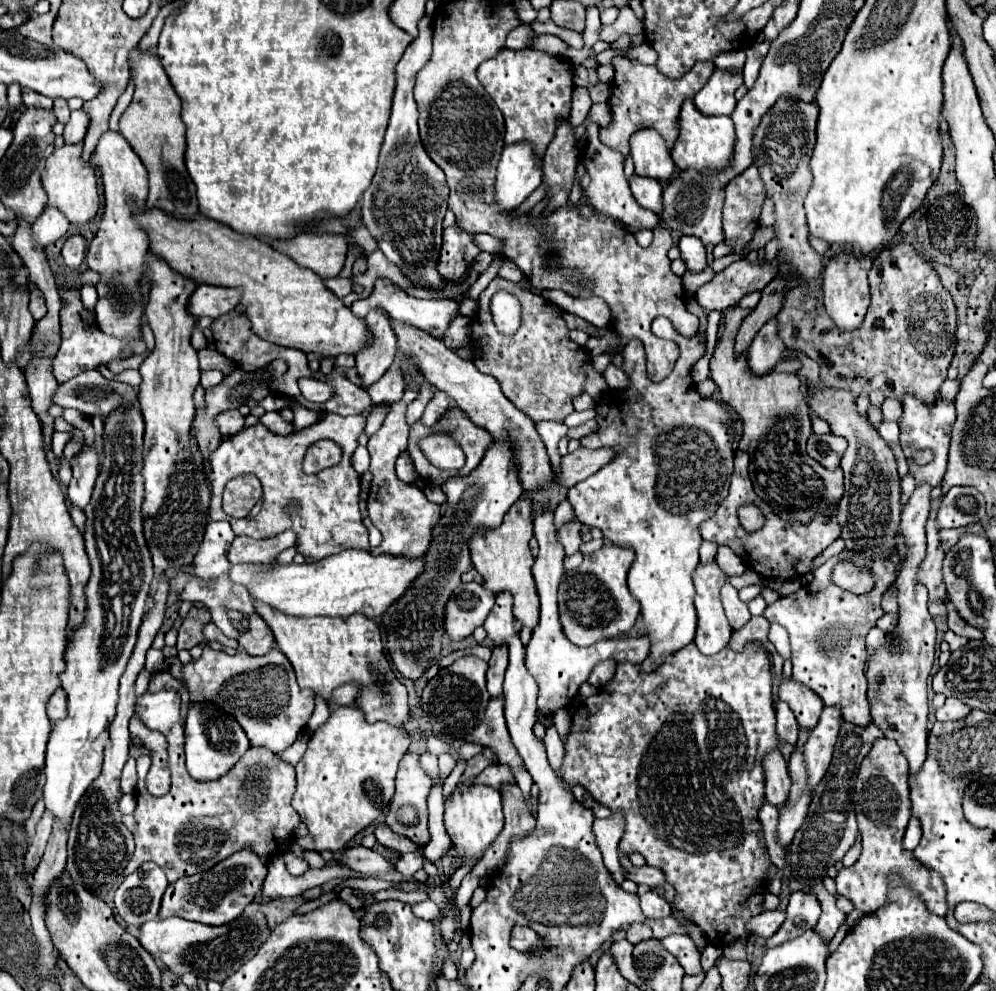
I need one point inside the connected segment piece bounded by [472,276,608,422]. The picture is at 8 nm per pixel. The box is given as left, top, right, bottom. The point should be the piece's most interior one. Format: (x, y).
(540, 370)

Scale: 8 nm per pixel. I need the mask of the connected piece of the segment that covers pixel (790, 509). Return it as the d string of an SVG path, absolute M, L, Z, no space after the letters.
M734 306L732 310L726 310L722 314L720 336L718 336L716 348L714 348L712 358L710 358L710 378L716 382L720 396L722 396L722 402L728 404L730 408L734 408L740 414L740 418L744 420L744 434L742 434L738 448L748 452L748 456L750 456L750 480L754 484L756 494L762 500L766 500L766 504L770 504L774 514L778 514L780 518L784 518L788 522L796 522L796 520L808 522L816 516L816 512L826 514L828 508L840 500L840 496L844 492L842 468L826 470L822 464L818 464L816 460L812 460L806 454L806 440L812 434L812 420L810 420L810 410L808 410L806 398L800 390L798 374L782 374L782 372L772 370L772 372L758 376L750 370L748 360L746 360L746 352L744 354L734 352L736 332L748 314L750 314L750 310L742 308L742 306Z

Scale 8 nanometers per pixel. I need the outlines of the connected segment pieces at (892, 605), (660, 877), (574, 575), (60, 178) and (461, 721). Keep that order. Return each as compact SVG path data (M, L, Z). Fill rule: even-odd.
M894 586L884 594L882 608L884 608L884 612L894 612L894 614L898 612L898 600L896 600L896 588Z
M642 866L642 868L624 868L626 880L634 880L636 884L648 884L648 886L660 886L664 884L664 874L660 868L652 866Z
M606 542L600 550L584 556L584 562L568 570L558 588L558 614L564 636L576 646L590 646L600 640L628 634L640 614L640 602L630 596L626 586L626 574L634 562L632 548L620 548Z
M64 144L62 148L56 148L46 160L46 168L42 172L42 184L44 190L48 192L48 204L64 212L70 224L86 224L96 216L100 208L96 168L92 168L90 162L84 164L82 144Z
M464 656L452 666L440 670L436 678L428 680L426 688L422 690L420 710L424 720L430 724L432 734L456 740L464 738L478 726L478 722L484 718L484 710L490 700L490 694L486 690L486 668L488 664L484 660L476 656Z

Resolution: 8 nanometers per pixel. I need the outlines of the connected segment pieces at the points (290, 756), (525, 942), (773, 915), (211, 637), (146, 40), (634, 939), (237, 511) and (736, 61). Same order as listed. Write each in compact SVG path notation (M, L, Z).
M301 732L292 746L281 754L282 760L295 767L306 751L309 739L310 735L307 732Z
M518 928L512 930L512 948L520 950L520 952L534 952L536 948L540 950L540 938L536 936L536 932L532 928Z
M764 910L762 914L754 916L754 920L748 922L748 928L752 930L754 936L770 938L778 932L778 928L784 920L786 920L786 912L782 912L782 910Z
M208 624L206 628L204 628L204 638L208 640L208 642L220 642L220 644L224 644L224 646L230 646L230 648L236 648L236 640L232 640L232 638L226 638L214 624Z
M166 5L160 9L151 27L139 43L139 49L141 51L151 50L157 46L164 20L168 17L168 14L176 10L177 7L177 5Z
M646 922L630 924L628 930L626 930L626 938L628 938L632 944L638 944L640 940L648 940L648 938L652 938L652 928L650 928Z
M244 474L226 484L224 512L232 518L244 518L256 506L262 496L262 486L256 476Z
M730 51L721 53L713 59L715 67L719 69L742 70L746 61L746 54L744 51Z

